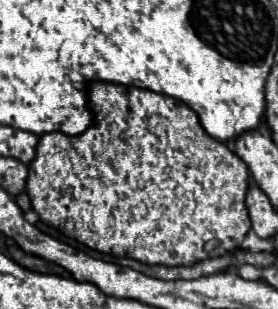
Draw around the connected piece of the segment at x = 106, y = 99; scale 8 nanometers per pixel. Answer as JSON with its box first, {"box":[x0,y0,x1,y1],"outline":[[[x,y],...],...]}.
{"box":[27,81,251,267],"outline":[[[89,81],[89,91],[87,91],[87,105],[91,113],[95,115],[93,125],[83,131],[81,135],[69,137],[63,133],[45,133],[39,137],[37,143],[37,153],[35,159],[29,163],[29,177],[27,177],[27,193],[31,197],[31,205],[41,217],[43,223],[59,229],[63,235],[97,249],[101,253],[111,253],[117,257],[131,257],[149,265],[167,265],[167,267],[177,267],[177,265],[193,265],[197,261],[209,259],[209,257],[219,257],[229,251],[235,251],[241,241],[245,239],[245,233],[251,229],[251,221],[247,217],[247,207],[245,207],[245,195],[247,195],[247,185],[249,185],[249,171],[245,163],[221,141],[213,139],[207,135],[207,131],[201,127],[197,115],[183,103],[167,95],[153,93],[149,89],[139,89],[139,87],[127,87],[127,85],[109,85],[105,81]]]}

